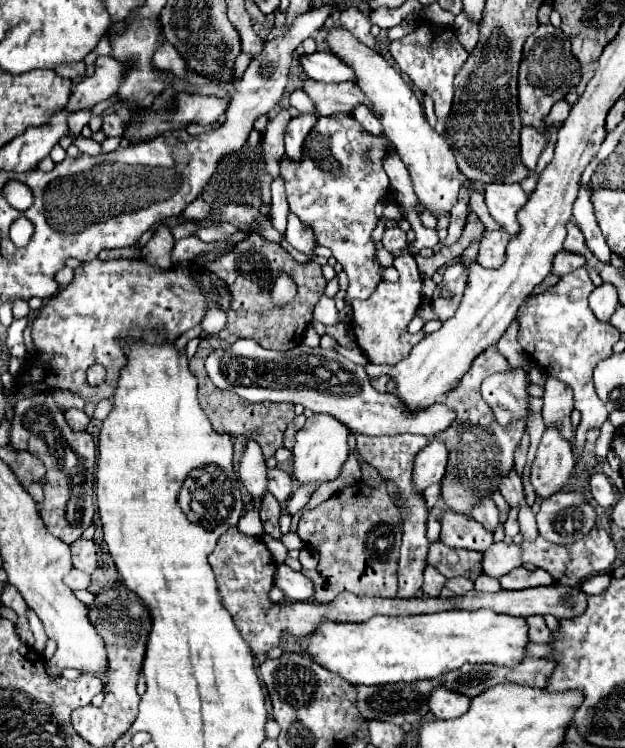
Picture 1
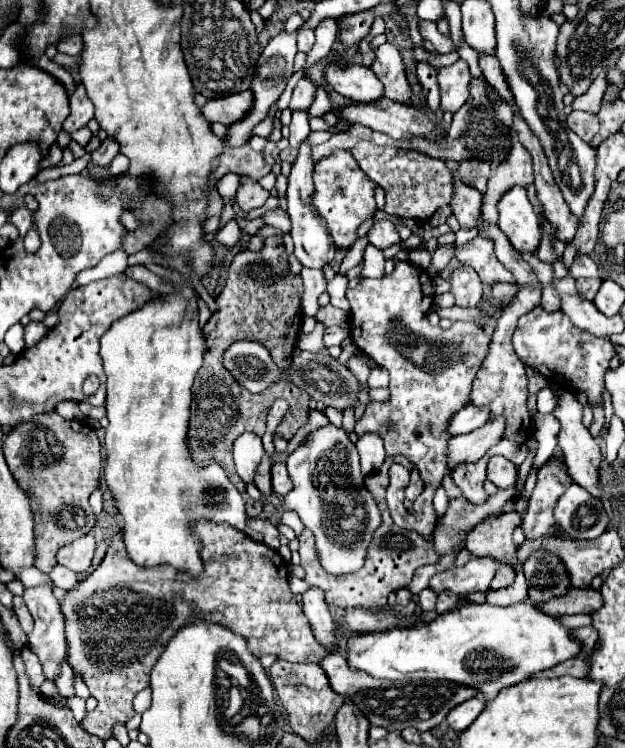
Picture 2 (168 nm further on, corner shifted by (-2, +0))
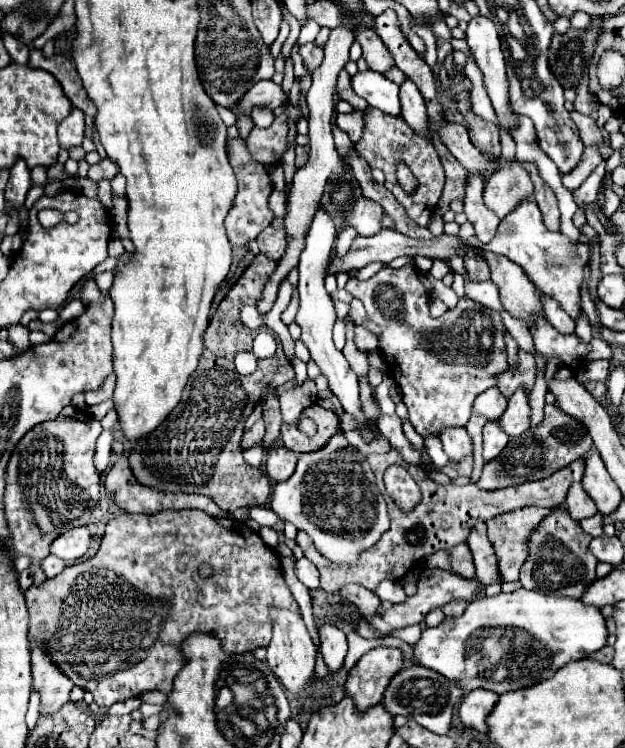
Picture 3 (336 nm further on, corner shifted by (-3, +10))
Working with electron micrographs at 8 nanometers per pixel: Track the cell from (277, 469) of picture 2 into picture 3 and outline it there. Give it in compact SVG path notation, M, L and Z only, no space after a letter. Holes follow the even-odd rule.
M279 446L279 448L271 448L267 452L267 460L265 460L265 472L271 480L281 482L291 478L291 474L295 472L295 464L297 464L297 454L289 452L287 448Z

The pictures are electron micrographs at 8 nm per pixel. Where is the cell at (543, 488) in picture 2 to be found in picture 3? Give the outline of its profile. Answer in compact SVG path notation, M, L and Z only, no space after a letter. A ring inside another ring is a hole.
M555 506L551 512L537 524L535 532L531 532L527 540L527 560L521 568L521 584L527 590L551 596L569 596L581 598L583 590L597 578L595 566L597 560L589 552L591 536L585 534L577 520L571 520L565 506Z

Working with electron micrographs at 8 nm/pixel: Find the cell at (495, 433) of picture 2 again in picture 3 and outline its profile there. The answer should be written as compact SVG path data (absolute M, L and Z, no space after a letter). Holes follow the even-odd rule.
M523 388L509 396L509 404L503 416L499 418L499 426L503 426L511 438L523 434L529 428L529 400Z

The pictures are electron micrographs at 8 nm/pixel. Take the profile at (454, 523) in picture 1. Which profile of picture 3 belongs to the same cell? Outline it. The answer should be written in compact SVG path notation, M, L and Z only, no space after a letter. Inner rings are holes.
M525 506L487 520L487 534L497 550L499 572L505 582L519 580L519 568L527 558L527 536L549 514L549 508Z

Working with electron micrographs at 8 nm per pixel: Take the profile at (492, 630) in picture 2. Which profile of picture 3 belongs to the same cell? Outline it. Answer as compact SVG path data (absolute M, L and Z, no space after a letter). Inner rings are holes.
M519 588L511 594L501 592L499 596L493 596L493 598L487 598L487 596L475 598L473 602L467 604L463 616L447 616L439 626L425 628L421 632L419 642L413 644L411 648L419 666L425 666L443 674L445 678L455 682L463 692L467 692L459 706L459 718L465 726L477 732L485 732L487 730L485 718L495 706L499 698L497 694L539 684L549 676L553 676L555 670L565 666L567 662L581 660L587 654L603 648L605 640L607 640L607 628L599 608L585 606L573 598L545 596L539 592Z

